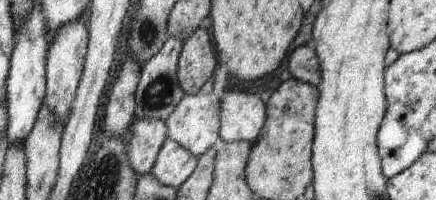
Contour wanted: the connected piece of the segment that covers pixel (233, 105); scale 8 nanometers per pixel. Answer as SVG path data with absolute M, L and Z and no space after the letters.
M227 88L220 100L220 138L253 144L266 120L265 104L259 95Z

